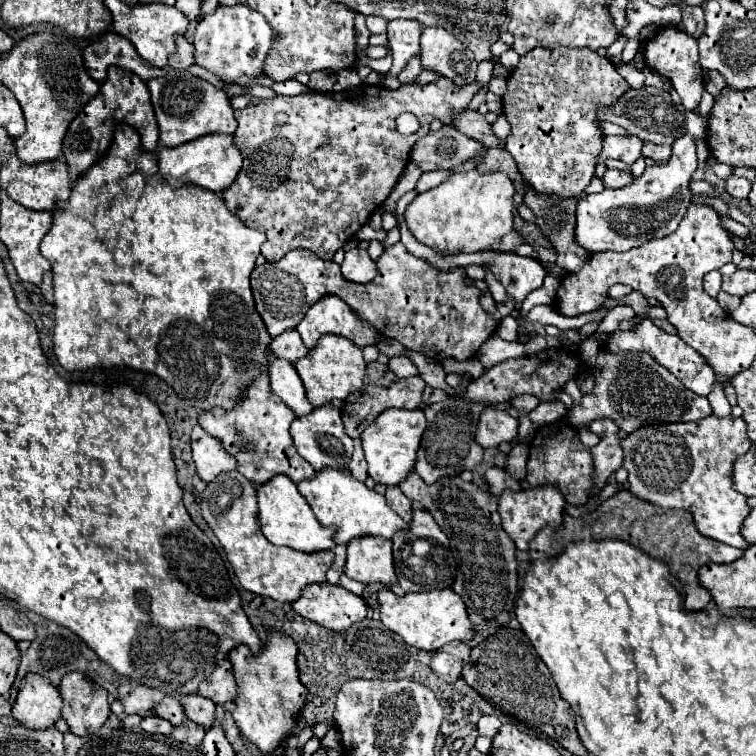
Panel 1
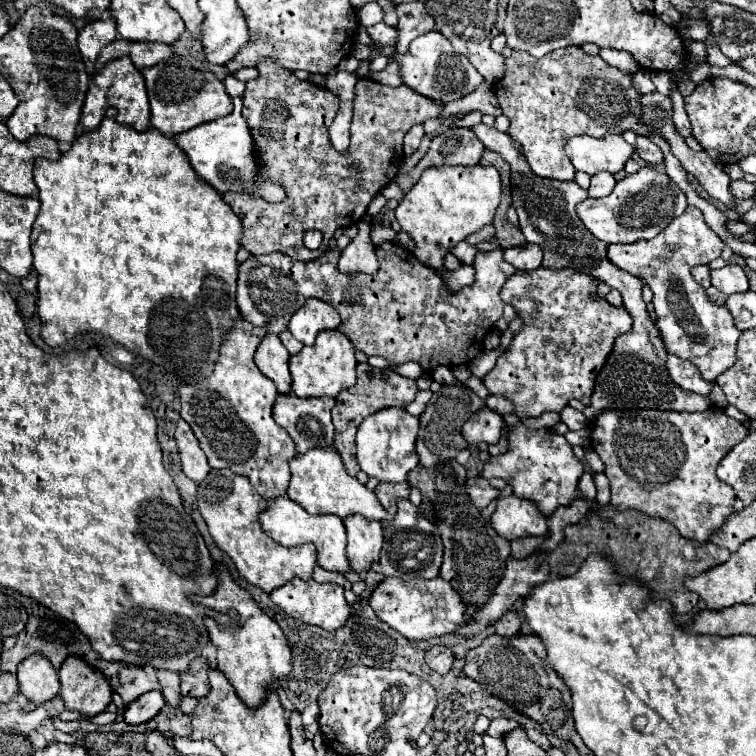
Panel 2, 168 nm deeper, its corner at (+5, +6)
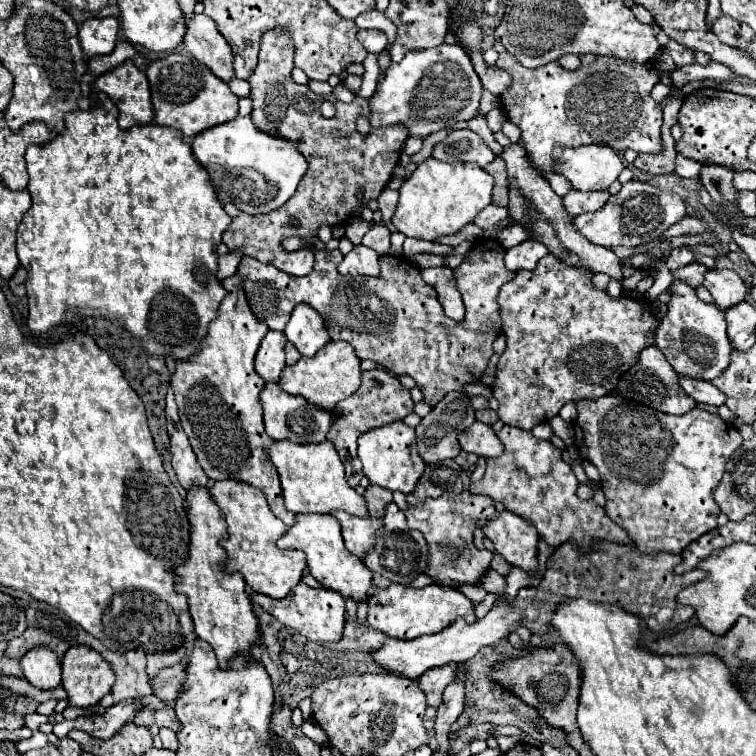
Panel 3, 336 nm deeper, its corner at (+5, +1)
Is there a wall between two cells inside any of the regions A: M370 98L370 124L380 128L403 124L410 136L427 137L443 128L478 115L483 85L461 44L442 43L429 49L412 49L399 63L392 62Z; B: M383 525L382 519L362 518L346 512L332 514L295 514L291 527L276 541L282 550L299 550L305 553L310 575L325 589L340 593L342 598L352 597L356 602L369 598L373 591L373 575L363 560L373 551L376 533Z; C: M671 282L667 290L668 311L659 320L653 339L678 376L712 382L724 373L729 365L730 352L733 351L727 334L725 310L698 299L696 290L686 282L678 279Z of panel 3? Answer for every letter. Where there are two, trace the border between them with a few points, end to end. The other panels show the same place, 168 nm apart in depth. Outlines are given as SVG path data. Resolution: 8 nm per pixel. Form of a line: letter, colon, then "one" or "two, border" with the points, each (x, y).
A: one
B: two, border (330, 514), (337, 520), (340, 526), (340, 533), (345, 547), (362, 560)
C: one

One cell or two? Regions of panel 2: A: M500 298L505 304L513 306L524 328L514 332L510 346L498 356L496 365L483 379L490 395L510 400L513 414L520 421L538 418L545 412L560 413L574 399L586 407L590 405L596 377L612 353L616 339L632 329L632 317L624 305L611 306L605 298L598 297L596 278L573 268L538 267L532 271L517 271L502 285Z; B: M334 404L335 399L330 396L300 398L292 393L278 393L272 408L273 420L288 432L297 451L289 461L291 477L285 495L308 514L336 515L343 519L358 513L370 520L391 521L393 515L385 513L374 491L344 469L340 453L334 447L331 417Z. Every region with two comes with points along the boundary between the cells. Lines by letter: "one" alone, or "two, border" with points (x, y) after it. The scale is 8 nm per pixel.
A: one
B: two, border (333, 445), (312, 447), (297, 453)

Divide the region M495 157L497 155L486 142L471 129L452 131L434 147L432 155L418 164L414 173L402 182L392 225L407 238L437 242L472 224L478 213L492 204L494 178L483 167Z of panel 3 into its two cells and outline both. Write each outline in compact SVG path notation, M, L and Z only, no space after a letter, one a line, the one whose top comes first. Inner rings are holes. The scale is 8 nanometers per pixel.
M466 128L448 134L444 141L434 147L431 156L446 163L472 162L481 168L497 157L477 133Z
M430 156L399 187L400 199L391 219L397 231L407 238L437 242L458 233L492 204L494 178L476 163L446 163Z

